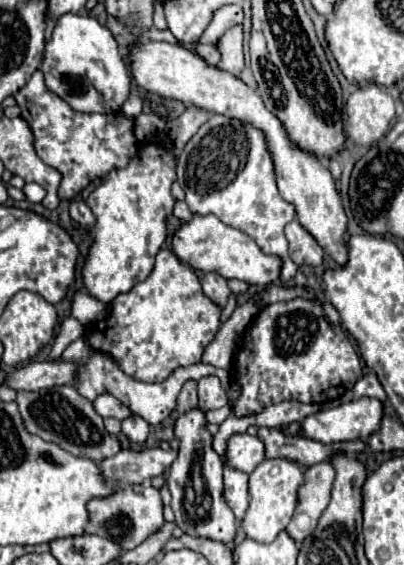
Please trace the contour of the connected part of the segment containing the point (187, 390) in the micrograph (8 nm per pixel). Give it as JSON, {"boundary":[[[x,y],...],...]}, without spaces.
{"boundary":[[[185,381],[183,389],[181,389],[181,395],[177,399],[177,411],[179,413],[185,413],[185,409],[193,409],[193,405],[197,405],[197,383],[195,381]]]}

